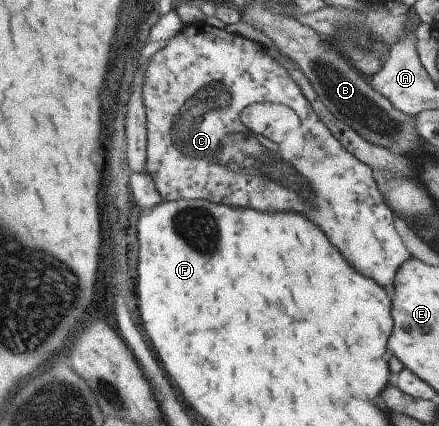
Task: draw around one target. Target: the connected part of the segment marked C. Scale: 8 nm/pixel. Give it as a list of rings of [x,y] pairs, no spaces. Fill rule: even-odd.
[[[204,21],[195,23],[194,25],[184,27],[184,29],[173,39],[156,52],[151,57],[151,63],[148,67],[146,78],[144,81],[144,102],[147,112],[147,127],[148,127],[148,156],[147,167],[150,174],[154,177],[158,190],[164,199],[182,200],[192,199],[195,200],[211,199],[215,203],[225,203],[225,205],[239,205],[239,207],[255,207],[259,211],[279,211],[279,213],[287,213],[287,211],[295,211],[301,215],[307,215],[310,221],[315,225],[319,225],[325,235],[329,237],[329,241],[339,247],[343,255],[349,259],[349,263],[355,263],[355,267],[359,267],[359,271],[365,271],[365,275],[371,275],[381,287],[392,292],[397,281],[397,275],[402,269],[403,265],[409,263],[412,259],[403,237],[399,235],[397,227],[393,227],[395,223],[395,213],[391,211],[391,207],[385,203],[385,197],[381,195],[377,181],[373,177],[373,169],[369,165],[359,160],[357,156],[350,153],[343,145],[342,141],[335,137],[334,132],[322,121],[322,117],[315,112],[311,101],[307,95],[303,93],[303,87],[299,87],[299,83],[291,77],[291,71],[281,65],[279,61],[275,60],[260,42],[245,38],[241,35],[230,34],[225,29],[217,29],[211,25],[207,25]],[[255,103],[277,103],[291,107],[299,117],[301,117],[302,129],[298,134],[288,135],[283,143],[275,143],[269,141],[267,135],[255,135],[251,133],[243,119],[241,119],[241,111],[247,109],[249,105]]]

